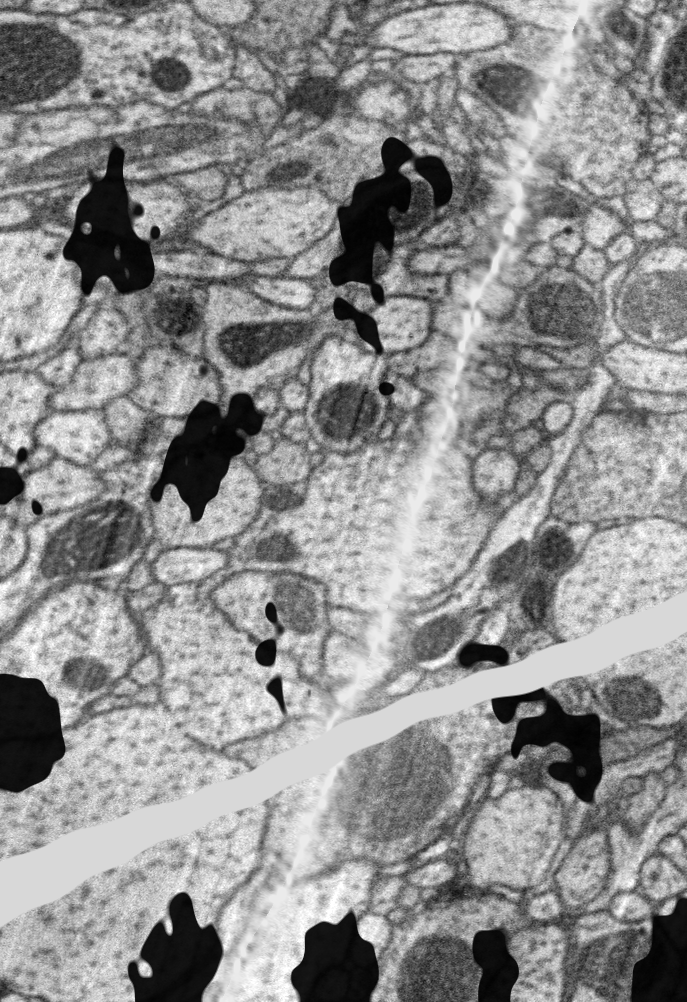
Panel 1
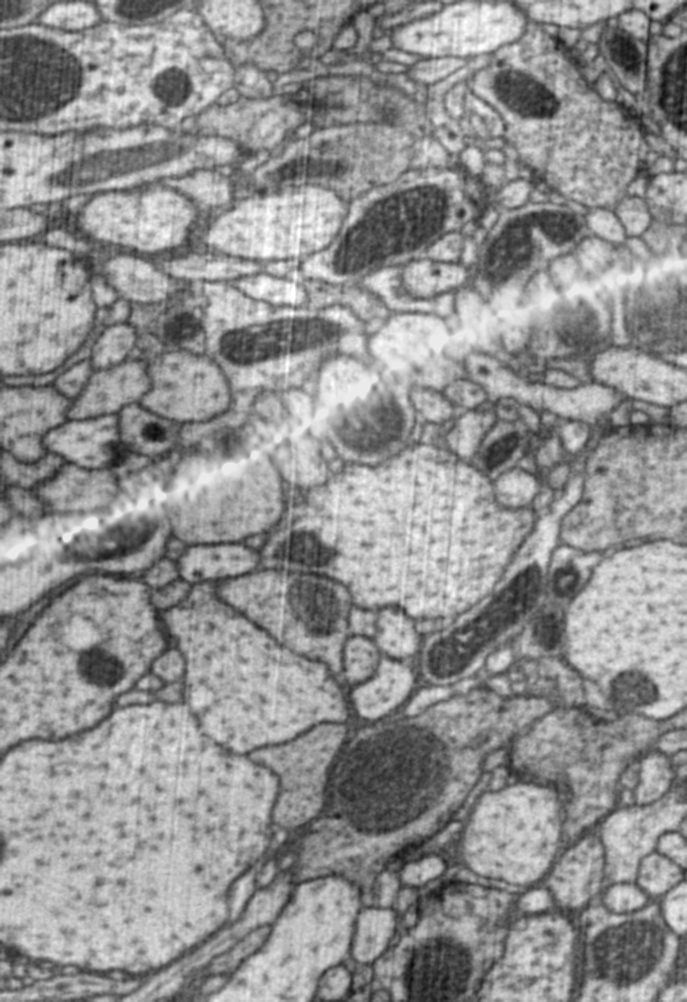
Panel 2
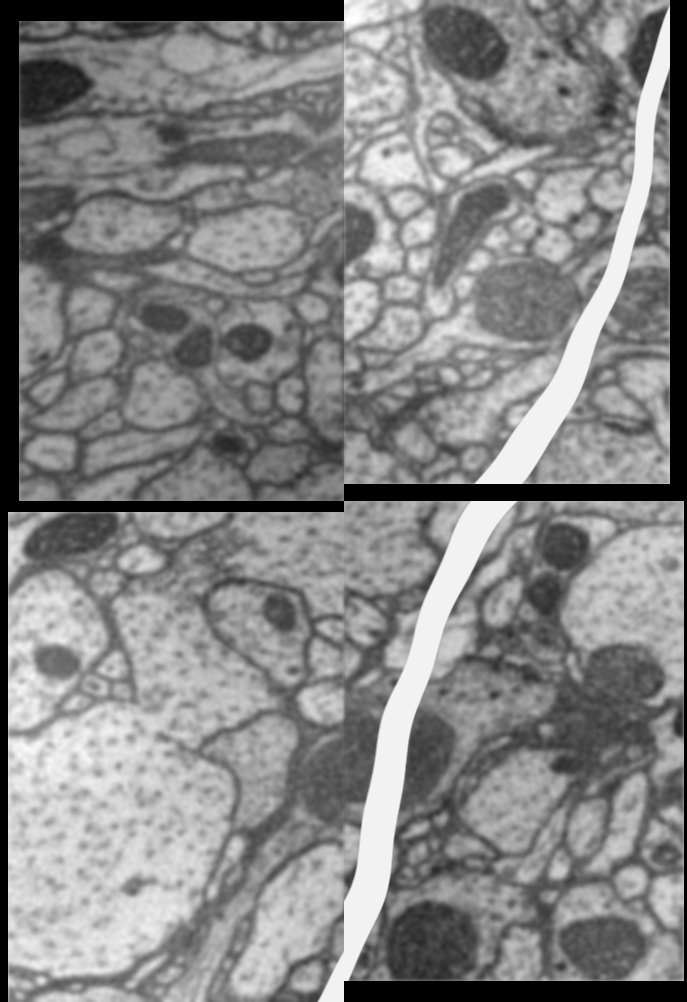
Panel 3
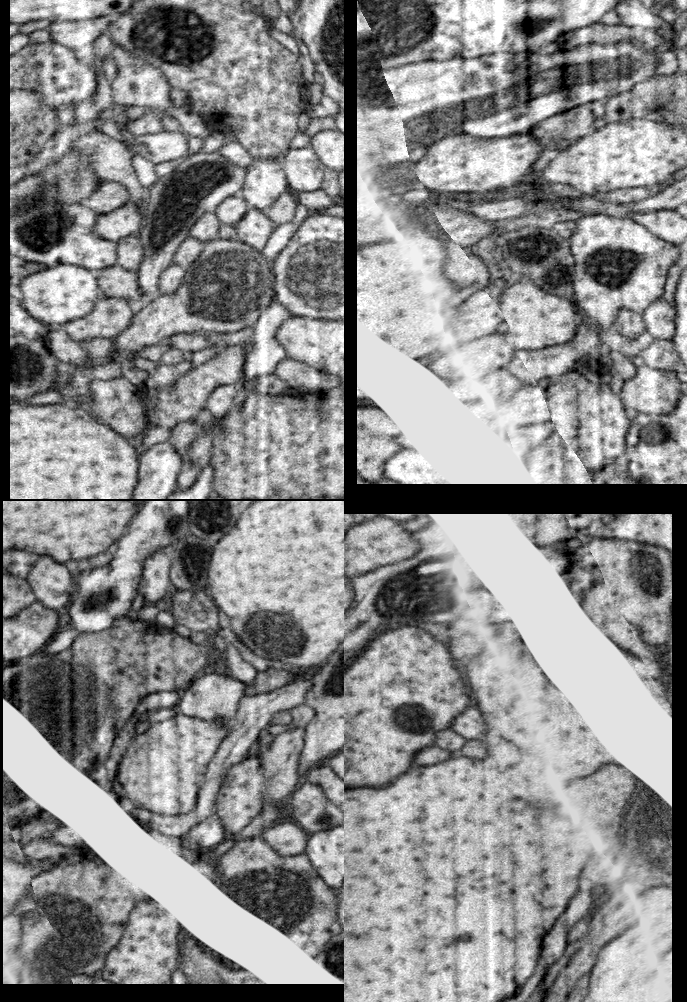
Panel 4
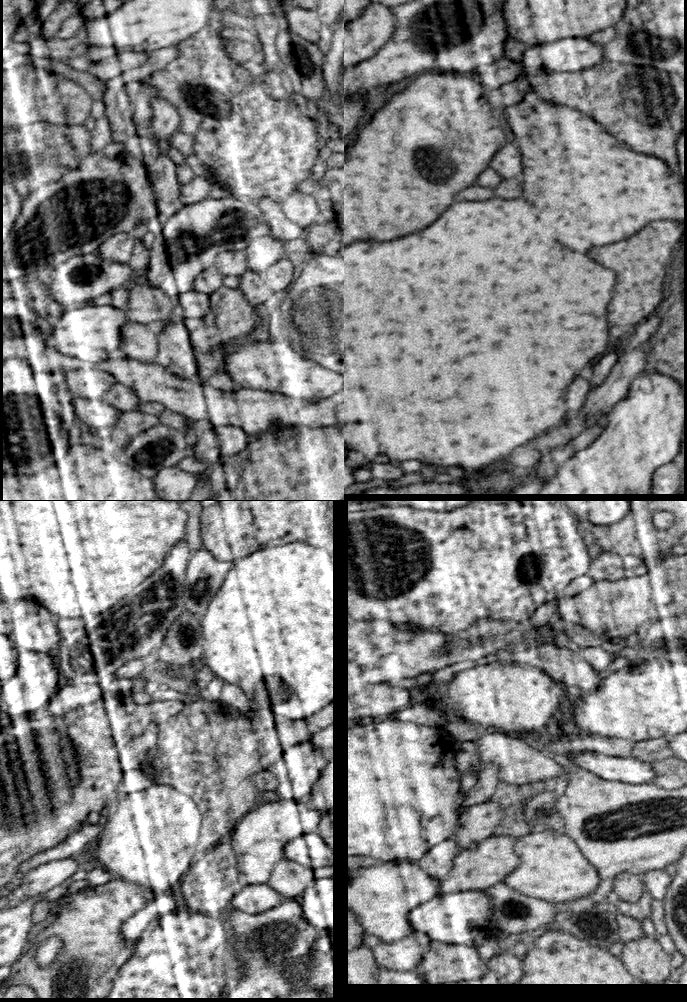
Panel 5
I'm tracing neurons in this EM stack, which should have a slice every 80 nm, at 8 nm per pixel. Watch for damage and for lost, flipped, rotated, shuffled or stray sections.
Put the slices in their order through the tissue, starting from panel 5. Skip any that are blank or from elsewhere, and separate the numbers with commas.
5, 2, 1, 4, 3

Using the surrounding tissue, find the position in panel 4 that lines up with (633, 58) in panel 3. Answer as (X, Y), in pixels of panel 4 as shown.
(322, 38)

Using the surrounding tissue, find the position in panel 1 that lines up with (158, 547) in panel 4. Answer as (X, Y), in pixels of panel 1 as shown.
(496, 582)

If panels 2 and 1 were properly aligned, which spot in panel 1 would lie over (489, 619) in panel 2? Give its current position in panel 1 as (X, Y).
(479, 599)

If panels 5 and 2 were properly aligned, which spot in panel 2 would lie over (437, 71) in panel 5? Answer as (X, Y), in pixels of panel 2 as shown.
(105, 575)

